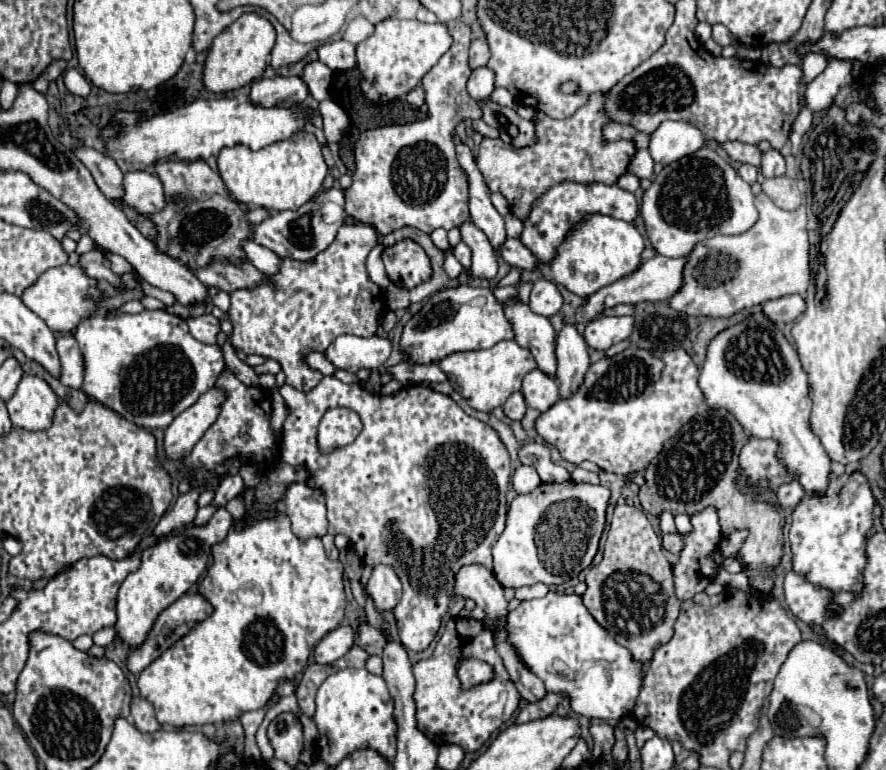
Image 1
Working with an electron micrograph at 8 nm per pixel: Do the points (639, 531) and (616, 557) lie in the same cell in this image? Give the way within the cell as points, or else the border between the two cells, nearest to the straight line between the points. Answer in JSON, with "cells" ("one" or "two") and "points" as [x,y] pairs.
{"cells":"one","points":[[627,534],[627,544]]}

